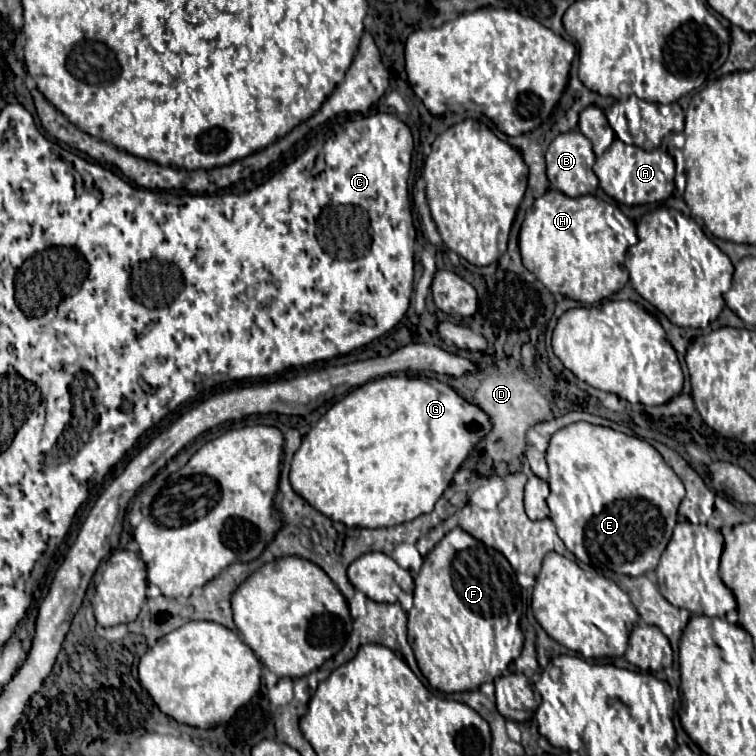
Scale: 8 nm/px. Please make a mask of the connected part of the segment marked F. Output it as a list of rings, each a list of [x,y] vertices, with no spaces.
[[[454,528],[434,546],[428,556],[424,556],[424,564],[414,578],[414,584],[414,603],[412,610],[407,612],[407,634],[410,634],[420,672],[432,688],[446,694],[478,690],[480,684],[492,682],[496,676],[501,676],[512,660],[520,656],[524,643],[519,624],[523,609],[520,597],[514,598],[516,604],[512,613],[492,614],[494,608],[510,608],[510,598],[518,596],[518,590],[510,590],[510,564],[498,550],[484,546],[462,528]]]

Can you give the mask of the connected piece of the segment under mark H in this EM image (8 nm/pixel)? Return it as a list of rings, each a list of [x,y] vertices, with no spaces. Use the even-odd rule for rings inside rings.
[[[548,190],[532,204],[532,208],[528,208],[522,222],[518,238],[522,262],[552,294],[558,292],[584,304],[600,302],[602,298],[608,298],[614,292],[622,290],[629,281],[624,260],[628,247],[637,242],[636,226],[631,223],[634,222],[627,218],[617,205],[605,203],[595,195],[570,198],[558,190]]]

